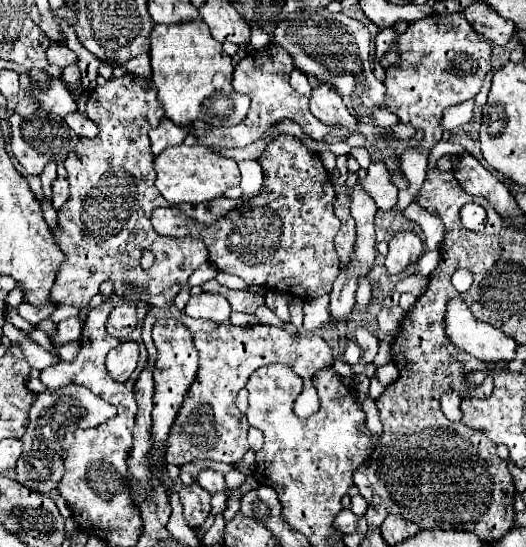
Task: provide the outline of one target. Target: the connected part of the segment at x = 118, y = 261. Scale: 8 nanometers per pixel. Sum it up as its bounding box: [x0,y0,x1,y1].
[50,76,208,338]

